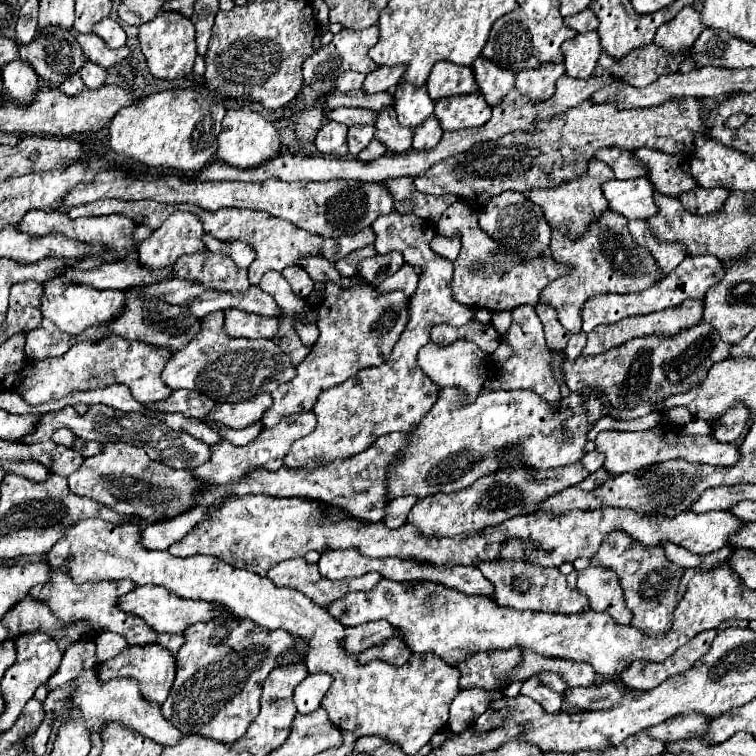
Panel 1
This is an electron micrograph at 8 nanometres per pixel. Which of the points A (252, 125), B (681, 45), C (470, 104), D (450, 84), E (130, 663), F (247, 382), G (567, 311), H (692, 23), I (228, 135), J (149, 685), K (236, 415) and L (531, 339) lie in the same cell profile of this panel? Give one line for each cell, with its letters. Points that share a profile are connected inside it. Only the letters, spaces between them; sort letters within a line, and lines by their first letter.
A I
B H
C
D
E J
F
G
K
L

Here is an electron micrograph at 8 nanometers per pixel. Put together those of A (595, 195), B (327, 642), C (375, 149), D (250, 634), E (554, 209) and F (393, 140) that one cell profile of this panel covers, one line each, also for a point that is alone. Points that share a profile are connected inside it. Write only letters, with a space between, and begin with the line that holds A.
A E
B
C
D
F

